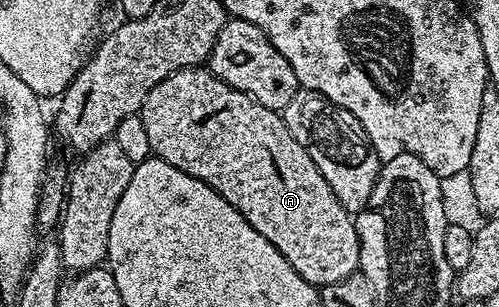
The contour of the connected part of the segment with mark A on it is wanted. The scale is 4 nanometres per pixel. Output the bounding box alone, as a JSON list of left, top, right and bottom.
[140,67,359,287]

